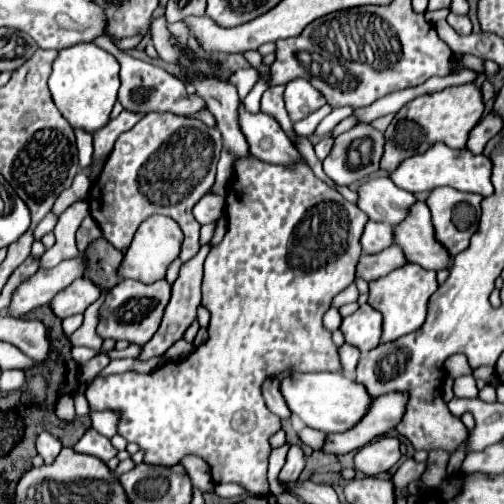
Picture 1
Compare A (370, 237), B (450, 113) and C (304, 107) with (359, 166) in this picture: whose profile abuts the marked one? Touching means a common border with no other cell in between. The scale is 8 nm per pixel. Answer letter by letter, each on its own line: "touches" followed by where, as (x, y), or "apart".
A: apart
B: touches (383, 151)
C: apart

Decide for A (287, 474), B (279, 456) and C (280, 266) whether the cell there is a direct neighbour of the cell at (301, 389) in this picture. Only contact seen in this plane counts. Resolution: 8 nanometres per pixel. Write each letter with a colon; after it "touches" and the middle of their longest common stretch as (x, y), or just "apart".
A: apart
B: apart
C: touches (316, 372)

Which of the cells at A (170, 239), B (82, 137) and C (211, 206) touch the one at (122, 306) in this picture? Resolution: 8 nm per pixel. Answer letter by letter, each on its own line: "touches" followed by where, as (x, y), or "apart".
A: touches (141, 280)
B: apart
C: apart

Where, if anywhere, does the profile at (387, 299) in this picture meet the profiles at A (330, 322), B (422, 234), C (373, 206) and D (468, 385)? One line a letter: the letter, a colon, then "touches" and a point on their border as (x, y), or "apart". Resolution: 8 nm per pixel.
A: apart
B: touches (421, 266)
C: apart
D: apart

